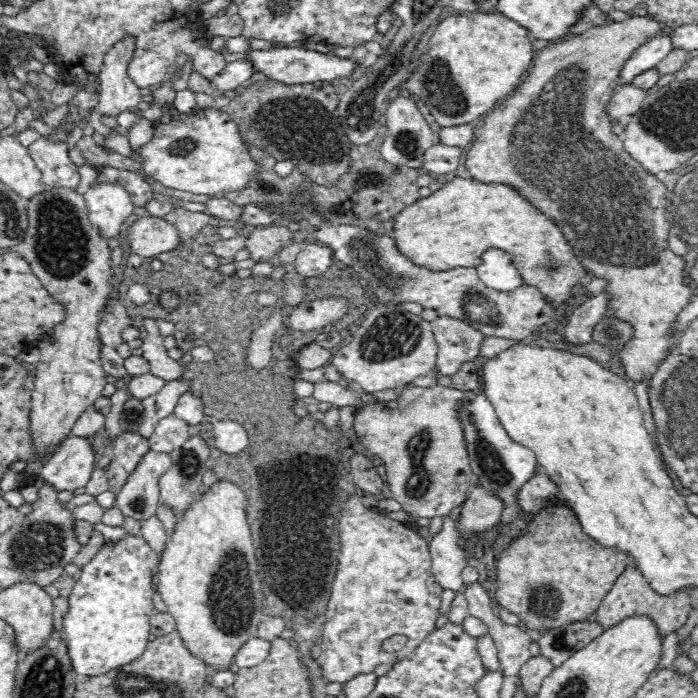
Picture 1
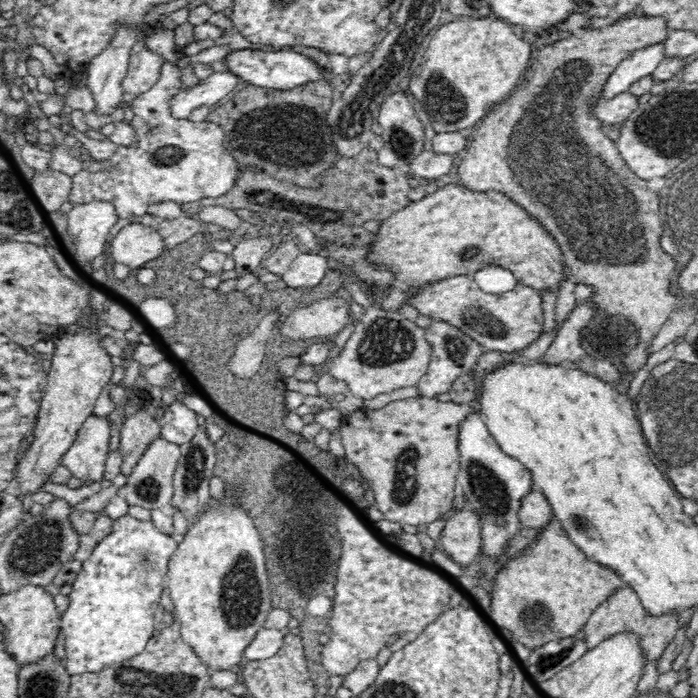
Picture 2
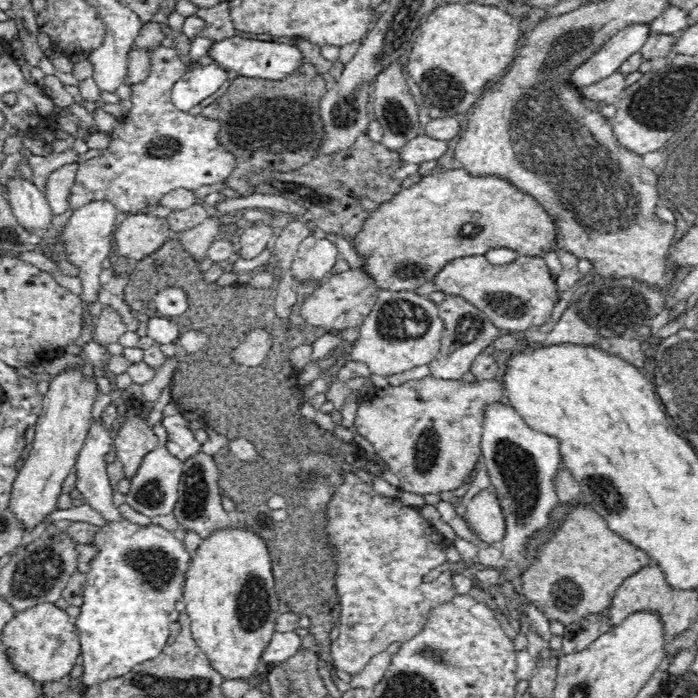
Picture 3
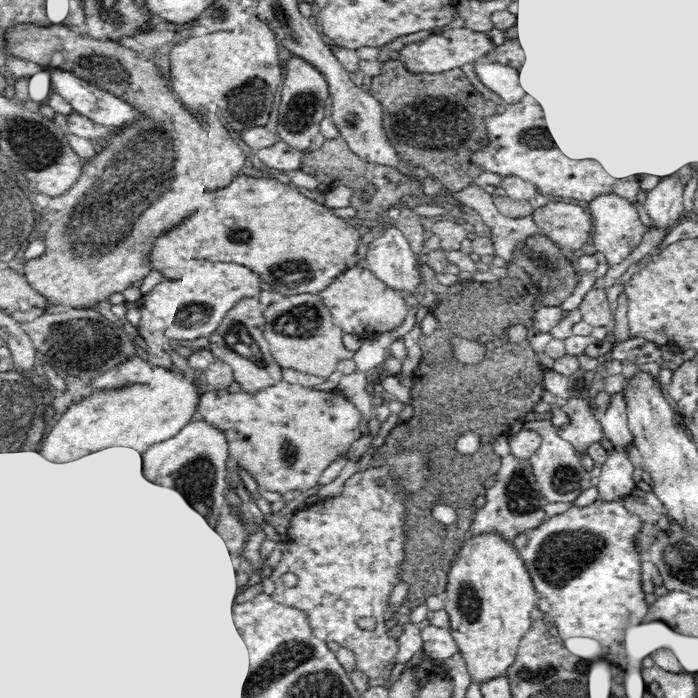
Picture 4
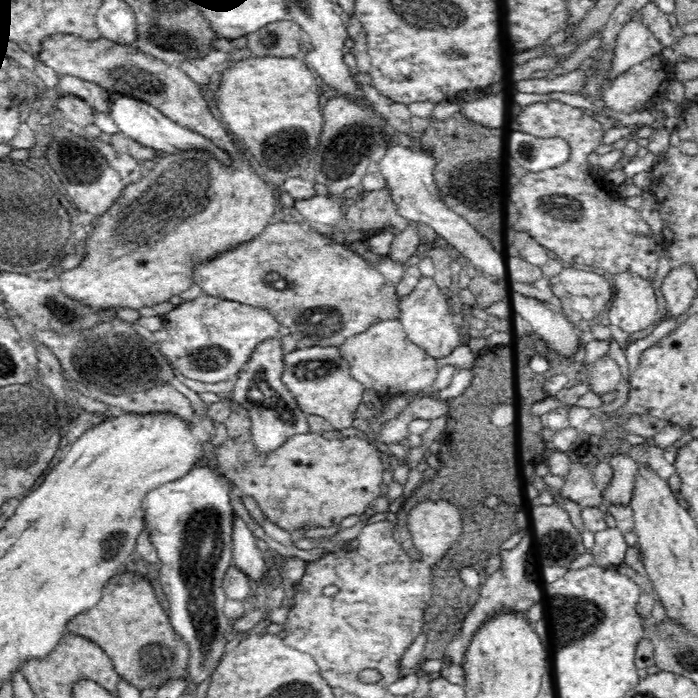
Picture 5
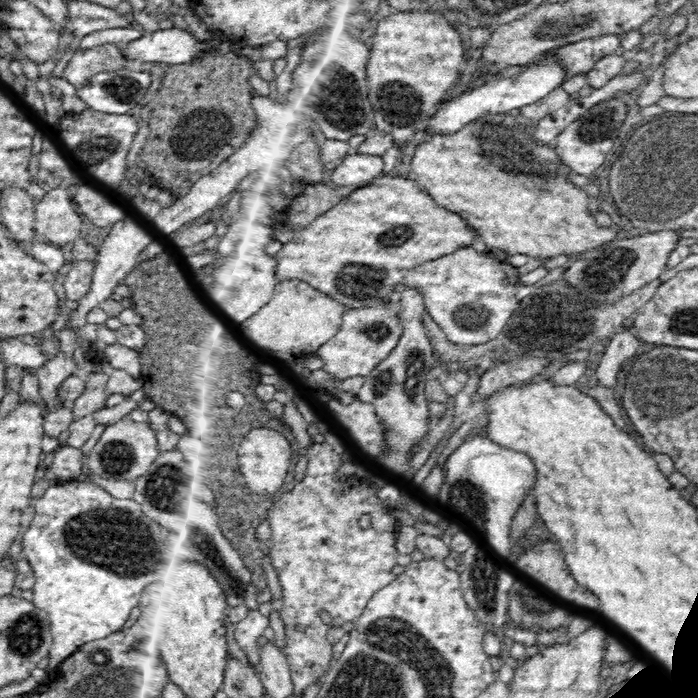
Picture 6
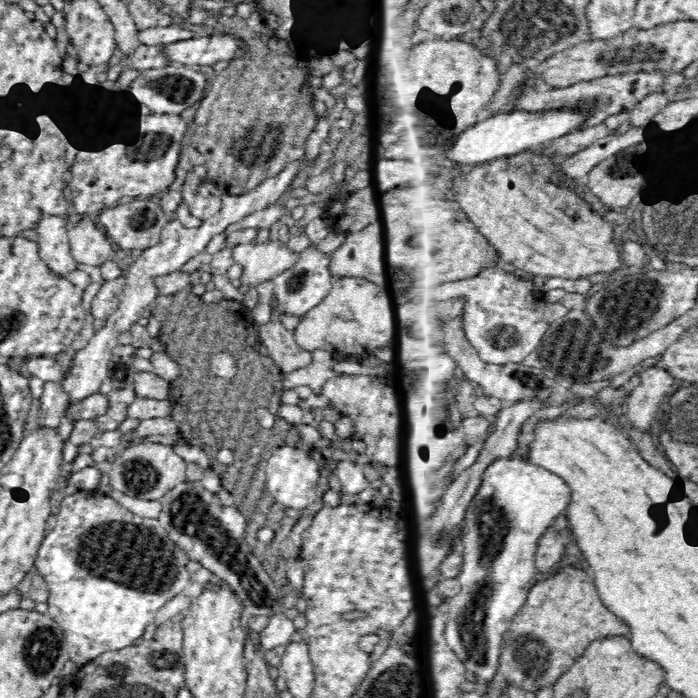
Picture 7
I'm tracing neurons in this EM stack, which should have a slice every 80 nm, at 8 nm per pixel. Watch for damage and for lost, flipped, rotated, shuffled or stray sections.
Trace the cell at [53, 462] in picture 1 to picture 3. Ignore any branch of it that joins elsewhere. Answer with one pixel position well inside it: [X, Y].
[90, 469]

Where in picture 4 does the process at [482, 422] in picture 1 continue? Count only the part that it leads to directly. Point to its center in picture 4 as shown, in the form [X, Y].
[188, 477]

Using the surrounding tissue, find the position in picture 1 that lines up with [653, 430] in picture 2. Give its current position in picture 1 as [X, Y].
[660, 423]

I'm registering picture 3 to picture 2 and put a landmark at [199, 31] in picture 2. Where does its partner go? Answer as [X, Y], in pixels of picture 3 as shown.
[194, 23]

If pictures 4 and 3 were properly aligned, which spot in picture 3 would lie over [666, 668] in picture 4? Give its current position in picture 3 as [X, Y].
[58, 684]

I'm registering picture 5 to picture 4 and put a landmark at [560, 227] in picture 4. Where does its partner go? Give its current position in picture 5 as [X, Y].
[573, 294]

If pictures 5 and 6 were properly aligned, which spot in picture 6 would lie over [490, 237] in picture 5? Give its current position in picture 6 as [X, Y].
[198, 181]

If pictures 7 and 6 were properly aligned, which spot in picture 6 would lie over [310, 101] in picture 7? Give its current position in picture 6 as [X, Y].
[244, 95]

